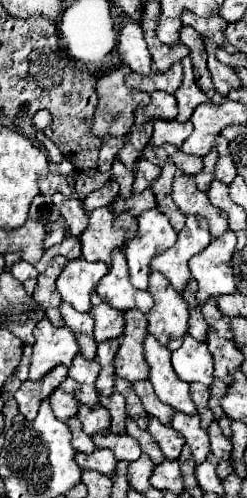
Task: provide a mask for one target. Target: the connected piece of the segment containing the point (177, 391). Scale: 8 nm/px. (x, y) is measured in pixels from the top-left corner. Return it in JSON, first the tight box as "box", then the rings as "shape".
{"box":[143,335,197,415],"shape":[[[151,335],[145,337],[143,349],[145,361],[149,365],[149,381],[153,383],[157,397],[163,403],[171,405],[175,411],[195,415],[197,409],[189,397],[189,385],[181,381],[171,367],[171,351],[159,345],[159,341],[153,339]]]}

